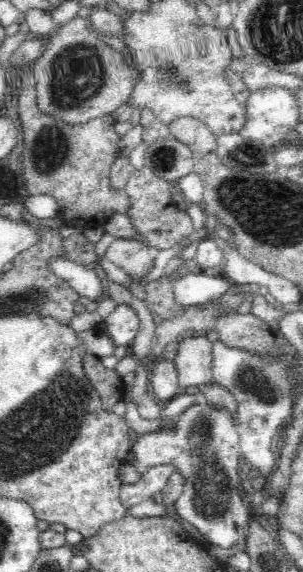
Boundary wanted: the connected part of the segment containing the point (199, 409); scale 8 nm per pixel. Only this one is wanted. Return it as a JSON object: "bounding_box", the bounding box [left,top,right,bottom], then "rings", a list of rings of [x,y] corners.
{"bounding_box":[130,402,255,546],"rings":[[[209,402],[191,405],[179,414],[178,423],[169,432],[134,436],[130,451],[137,462],[147,468],[168,463],[177,467],[176,472],[185,478],[185,485],[174,505],[176,513],[199,530],[204,546],[239,545],[248,519],[255,514],[249,512],[239,491],[243,459],[238,425],[229,411],[218,409]]]}

